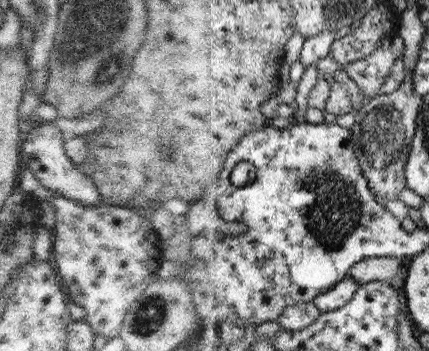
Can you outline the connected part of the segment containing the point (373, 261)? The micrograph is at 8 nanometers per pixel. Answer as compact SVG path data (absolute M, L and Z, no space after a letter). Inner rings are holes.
M371 257L362 263L356 264L350 276L362 285L374 281L391 281L402 270L403 259L392 257Z

